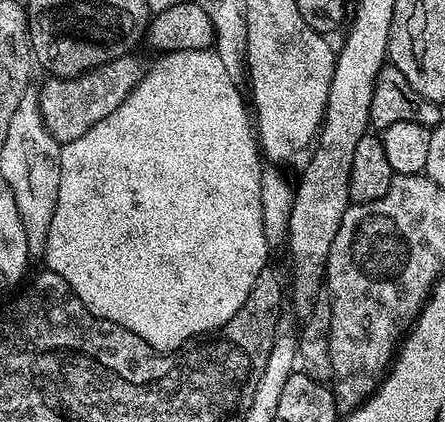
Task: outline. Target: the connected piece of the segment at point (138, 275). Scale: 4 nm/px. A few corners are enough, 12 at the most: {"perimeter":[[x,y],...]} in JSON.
{"perimeter":[[214,50],[62,145],[46,267],[173,352],[268,267]]}

